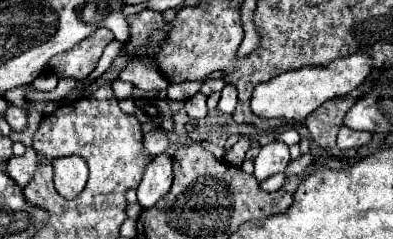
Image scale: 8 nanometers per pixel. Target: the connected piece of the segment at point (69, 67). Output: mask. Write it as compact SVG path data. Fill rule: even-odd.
M98 29L70 51L54 55L48 67L58 79L82 81L96 69L96 63L110 41L114 41L114 35L110 35L106 29Z

